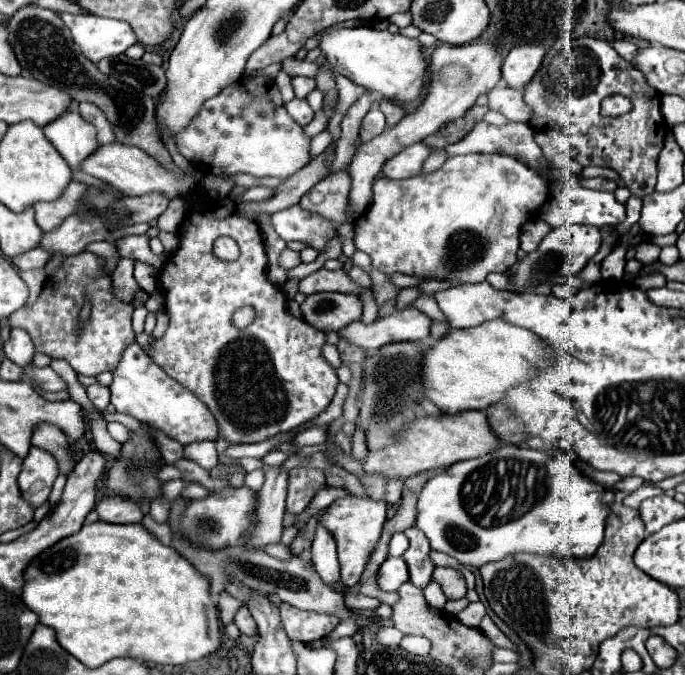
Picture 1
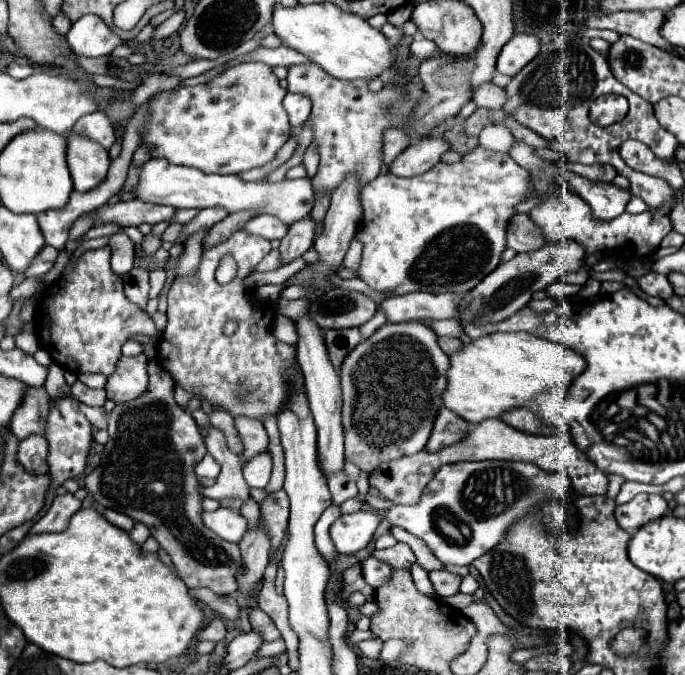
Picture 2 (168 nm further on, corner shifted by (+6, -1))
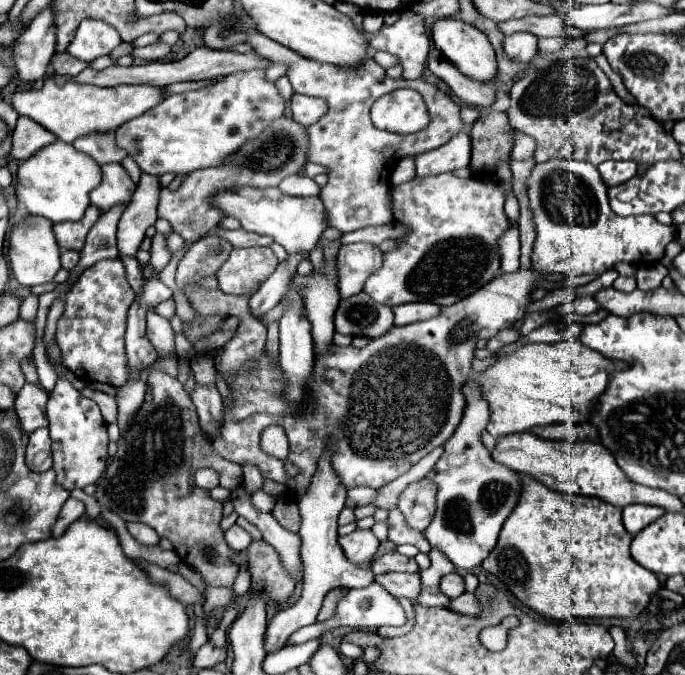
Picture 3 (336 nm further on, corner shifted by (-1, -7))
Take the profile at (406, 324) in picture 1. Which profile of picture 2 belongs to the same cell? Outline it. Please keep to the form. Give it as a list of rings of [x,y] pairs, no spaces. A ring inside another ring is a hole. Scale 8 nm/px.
[[[445,319],[445,321],[429,321],[429,325],[433,327],[433,331],[441,337],[441,335],[449,335],[449,337],[460,338],[463,335],[463,327],[459,325],[457,319]]]

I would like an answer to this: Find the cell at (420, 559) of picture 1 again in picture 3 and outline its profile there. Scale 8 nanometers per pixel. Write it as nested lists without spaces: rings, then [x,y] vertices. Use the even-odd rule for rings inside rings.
[[[386,553],[378,559],[372,561],[372,571],[376,575],[382,575],[382,573],[390,573],[390,571],[418,571],[418,565],[412,557],[404,557],[400,553]]]

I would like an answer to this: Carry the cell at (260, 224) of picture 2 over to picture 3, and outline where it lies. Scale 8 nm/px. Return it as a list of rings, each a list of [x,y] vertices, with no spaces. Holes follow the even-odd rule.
[[[216,229],[216,235],[230,241],[234,247],[254,247],[254,245],[272,245],[274,243],[274,239],[270,235],[256,235],[246,229],[236,229],[236,231]]]

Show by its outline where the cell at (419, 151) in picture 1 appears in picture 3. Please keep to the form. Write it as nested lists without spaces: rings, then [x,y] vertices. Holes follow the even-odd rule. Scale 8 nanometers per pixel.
[[[460,131],[444,147],[416,155],[414,159],[416,159],[416,175],[418,177],[440,175],[446,171],[468,167],[468,163],[470,163],[470,137],[466,131]]]

